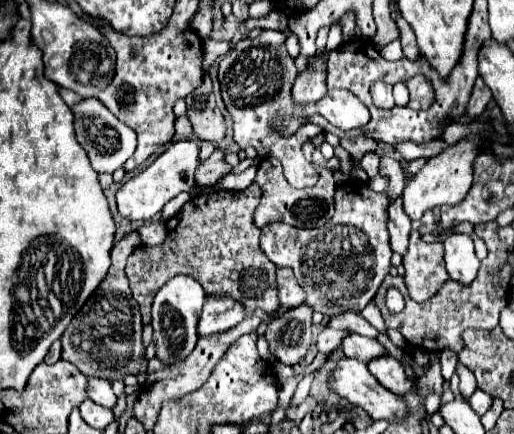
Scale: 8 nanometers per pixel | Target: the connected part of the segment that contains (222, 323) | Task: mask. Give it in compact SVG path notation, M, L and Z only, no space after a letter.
M206 295L202 315L198 319L198 337L228 331L246 317L244 305L228 295Z

